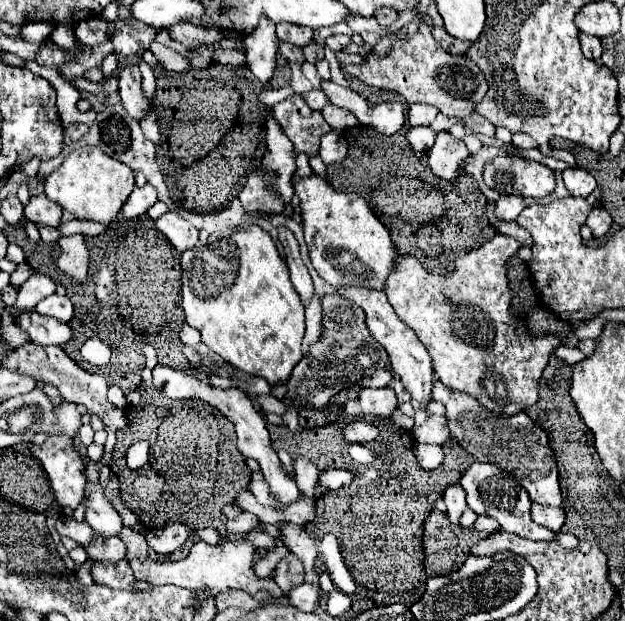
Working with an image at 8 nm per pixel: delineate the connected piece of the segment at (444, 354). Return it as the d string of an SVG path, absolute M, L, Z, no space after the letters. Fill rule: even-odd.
M497 234L493 240L485 242L481 248L471 250L465 256L459 256L455 262L455 270L447 276L431 274L423 268L423 264L415 256L397 256L395 268L385 280L385 294L397 312L397 316L415 330L417 338L423 342L431 356L433 374L453 390L461 390L477 398L477 402L489 408L495 414L517 414L527 410L537 402L537 386L543 368L547 366L549 356L557 346L563 344L563 336L545 334L545 336L531 336L527 324L521 316L511 314L511 290L507 278L507 256L513 256L521 244L511 238Z

